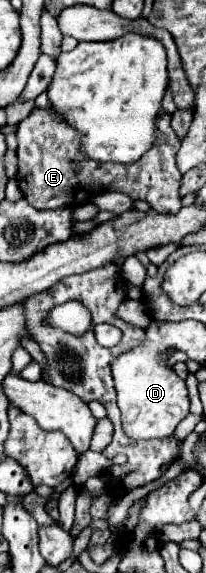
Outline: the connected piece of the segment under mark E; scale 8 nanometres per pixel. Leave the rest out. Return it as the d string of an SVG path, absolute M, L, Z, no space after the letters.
M33 109L33 113L19 123L17 131L17 155L19 155L19 171L17 183L23 191L23 197L35 209L59 209L67 205L79 205L89 201L91 195L101 191L119 191L129 195L133 201L147 201L155 211L175 215L181 209L179 197L179 183L181 173L175 163L177 147L181 147L179 137L171 129L171 117L167 113L159 115L157 121L157 141L153 147L131 165L119 163L95 163L87 159L81 151L79 133L55 111L49 113L47 109Z

